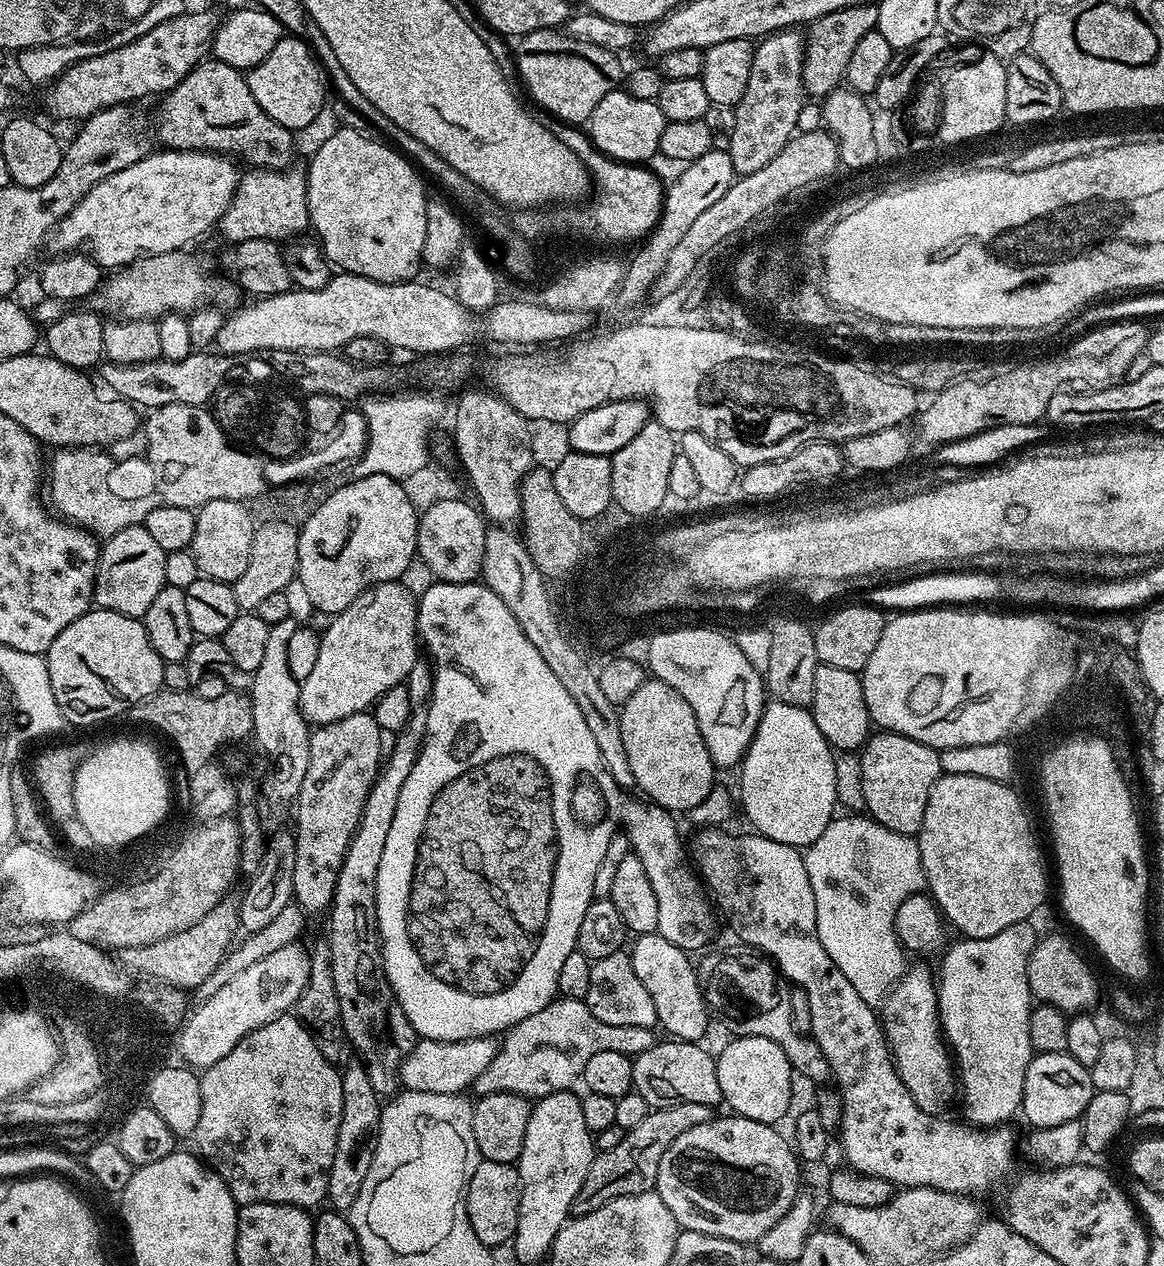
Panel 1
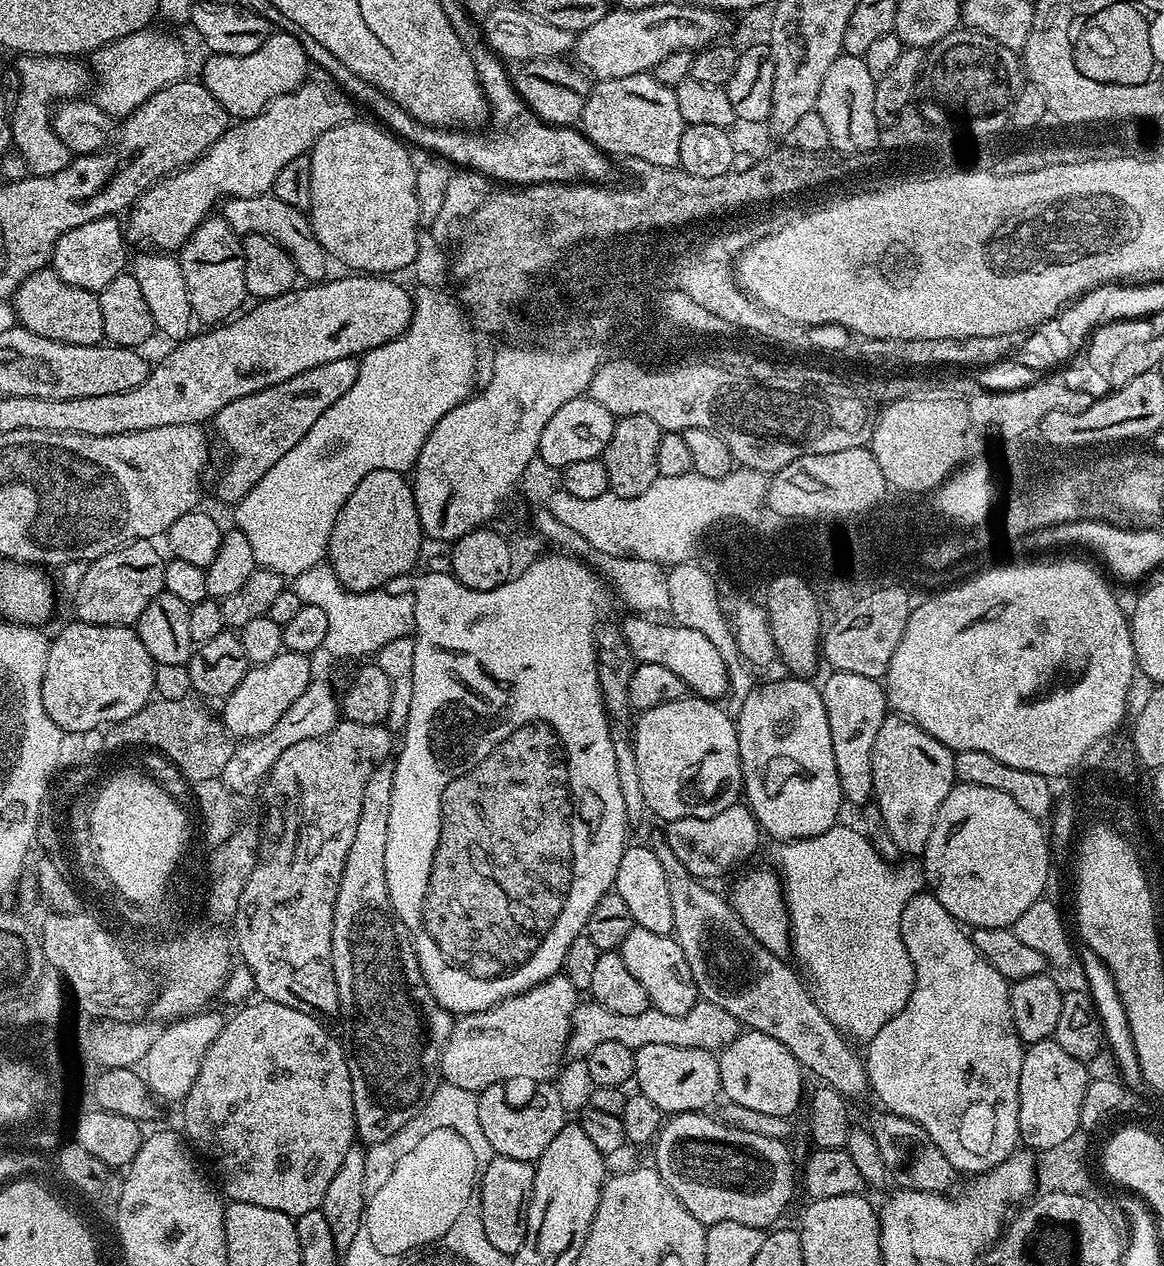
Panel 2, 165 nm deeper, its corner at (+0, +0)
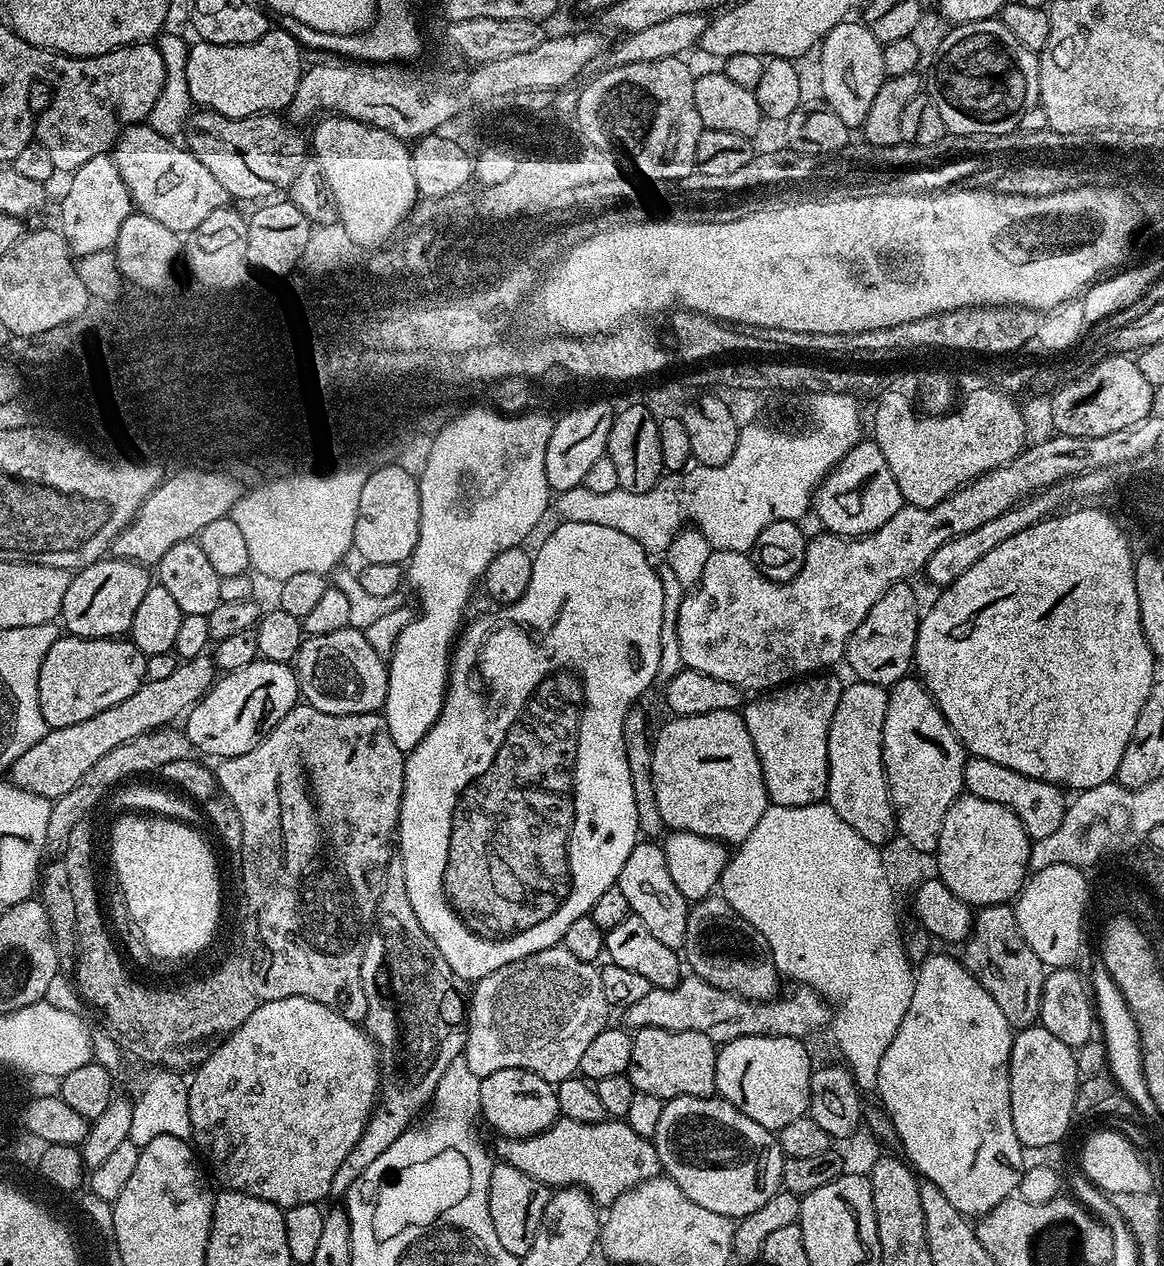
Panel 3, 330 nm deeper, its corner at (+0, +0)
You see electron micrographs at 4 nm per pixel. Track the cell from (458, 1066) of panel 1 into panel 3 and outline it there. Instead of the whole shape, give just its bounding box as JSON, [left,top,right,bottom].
[462,946,610,1086]

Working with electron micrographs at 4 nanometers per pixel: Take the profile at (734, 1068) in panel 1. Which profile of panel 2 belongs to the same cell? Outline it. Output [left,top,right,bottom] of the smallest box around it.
[719,1030,805,1117]

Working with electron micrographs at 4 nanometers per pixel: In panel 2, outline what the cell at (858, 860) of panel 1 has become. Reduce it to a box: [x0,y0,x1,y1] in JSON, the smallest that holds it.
[775,826,926,1041]

